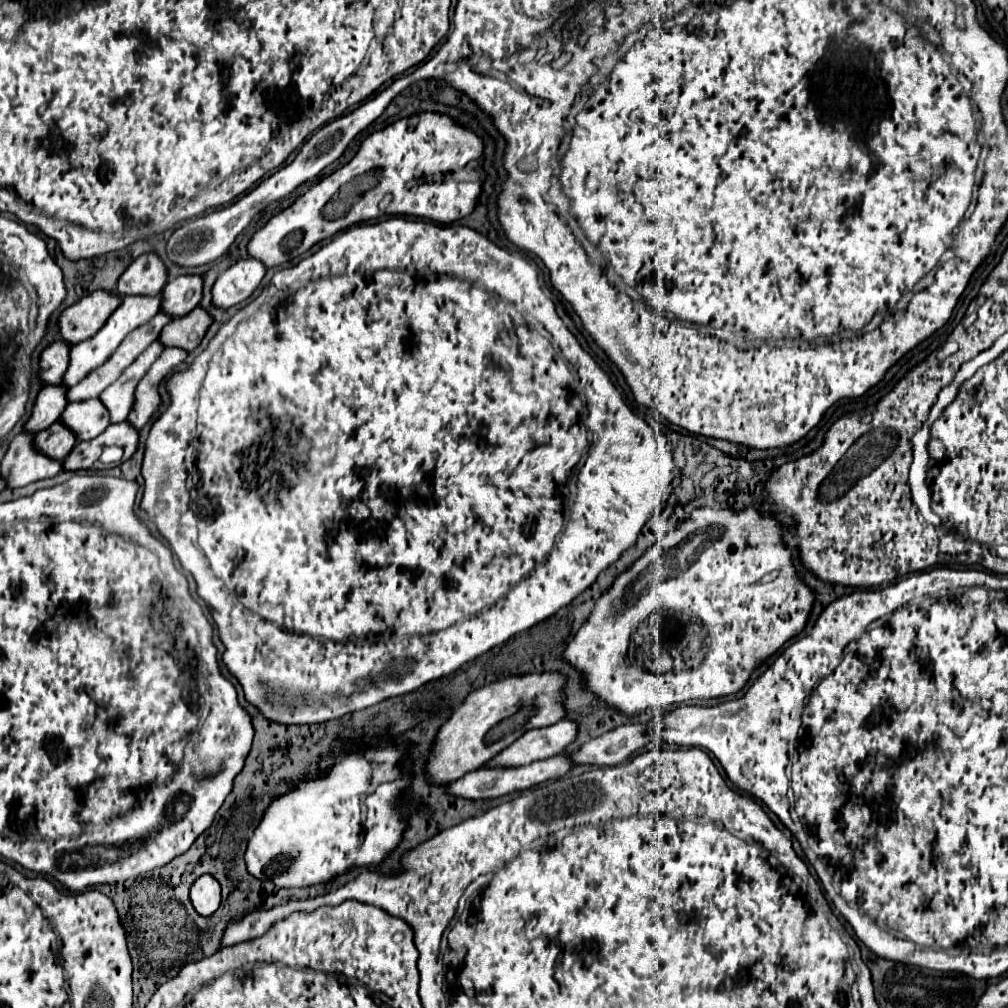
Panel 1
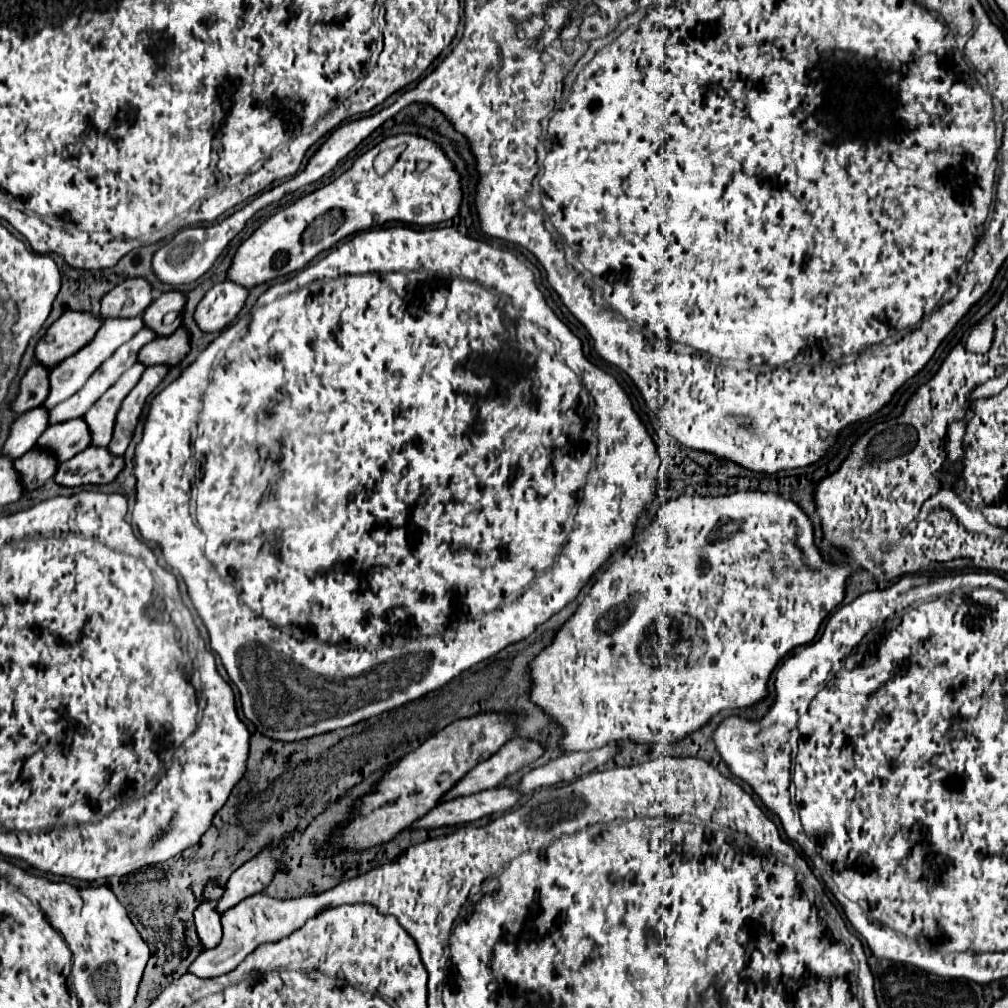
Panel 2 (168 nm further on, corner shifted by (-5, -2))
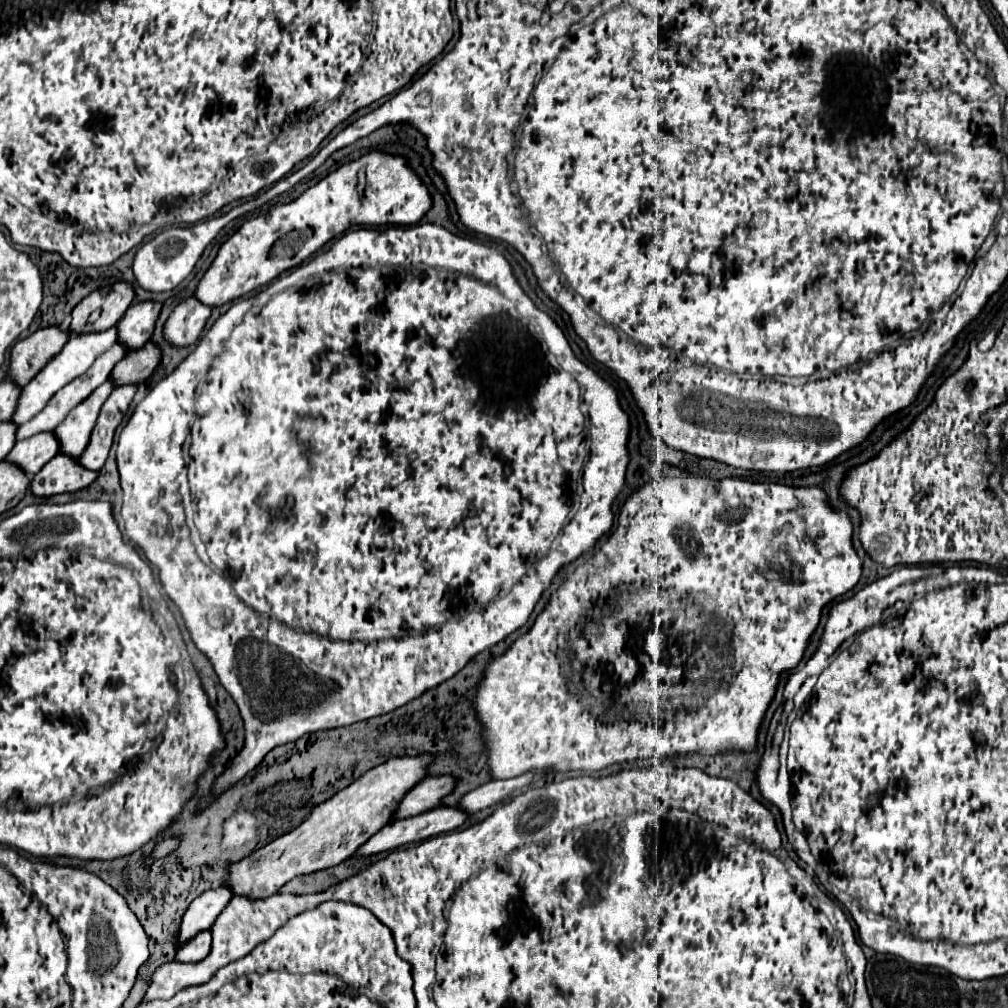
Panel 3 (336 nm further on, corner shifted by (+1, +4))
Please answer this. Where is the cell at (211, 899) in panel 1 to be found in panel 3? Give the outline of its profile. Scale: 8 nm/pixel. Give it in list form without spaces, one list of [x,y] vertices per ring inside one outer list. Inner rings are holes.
[[[203,930],[201,934],[193,936],[191,940],[183,942],[177,950],[175,960],[179,962],[199,962],[203,956],[207,956],[211,950],[211,932]]]

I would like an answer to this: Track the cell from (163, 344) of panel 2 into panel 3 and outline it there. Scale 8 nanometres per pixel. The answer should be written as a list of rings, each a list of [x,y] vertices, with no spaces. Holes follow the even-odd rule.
[[[147,342],[137,350],[129,350],[121,362],[115,364],[111,378],[115,384],[139,384],[147,380],[161,362],[161,348],[155,342]]]

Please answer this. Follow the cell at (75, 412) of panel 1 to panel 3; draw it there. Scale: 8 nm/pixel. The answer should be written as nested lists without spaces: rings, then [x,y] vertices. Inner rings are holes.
[[[41,432],[17,442],[5,460],[15,462],[27,474],[37,474],[43,468],[43,464],[47,464],[57,454],[59,440],[55,438],[55,432]]]

